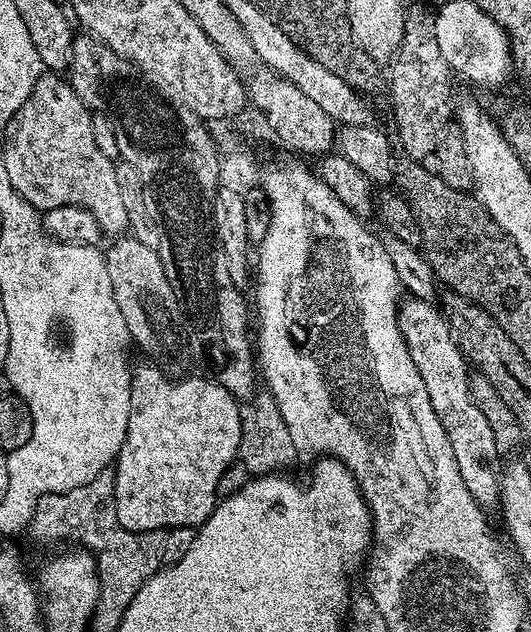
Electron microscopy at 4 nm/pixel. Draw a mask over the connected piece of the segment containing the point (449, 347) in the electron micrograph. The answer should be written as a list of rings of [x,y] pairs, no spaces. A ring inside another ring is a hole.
[[[410,297],[399,304],[398,328],[408,345],[413,364],[428,389],[432,407],[436,410],[444,431],[448,433],[460,475],[474,494],[474,500],[482,504],[483,508],[490,509],[493,503],[495,506],[499,502],[500,454],[484,413],[472,401],[470,367],[454,340],[445,315],[433,302]]]

